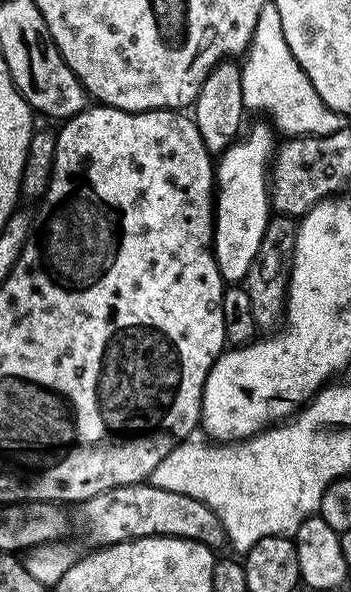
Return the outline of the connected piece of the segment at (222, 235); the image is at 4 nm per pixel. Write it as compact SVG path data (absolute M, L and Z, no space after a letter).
M267 121L255 123L251 128L249 127L242 137L236 139L222 155L218 156L213 167L214 186L217 188L213 195L215 260L224 280L231 285L246 280L249 265L253 257L257 257L257 245L261 245L265 225L273 214L269 190L269 164L277 146L276 132L272 124Z

